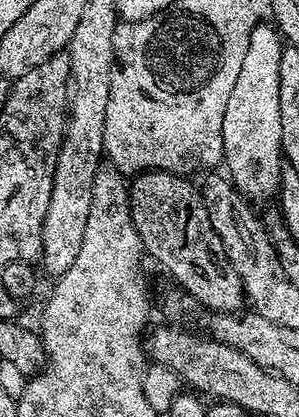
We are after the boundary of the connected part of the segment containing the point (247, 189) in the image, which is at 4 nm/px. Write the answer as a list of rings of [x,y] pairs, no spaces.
[[[262,22],[255,26],[255,30],[251,30],[251,42],[239,70],[239,79],[227,97],[227,110],[223,110],[223,168],[233,181],[234,188],[250,202],[272,201],[281,189],[283,122],[279,114],[279,62],[282,47],[283,37],[272,23]]]

